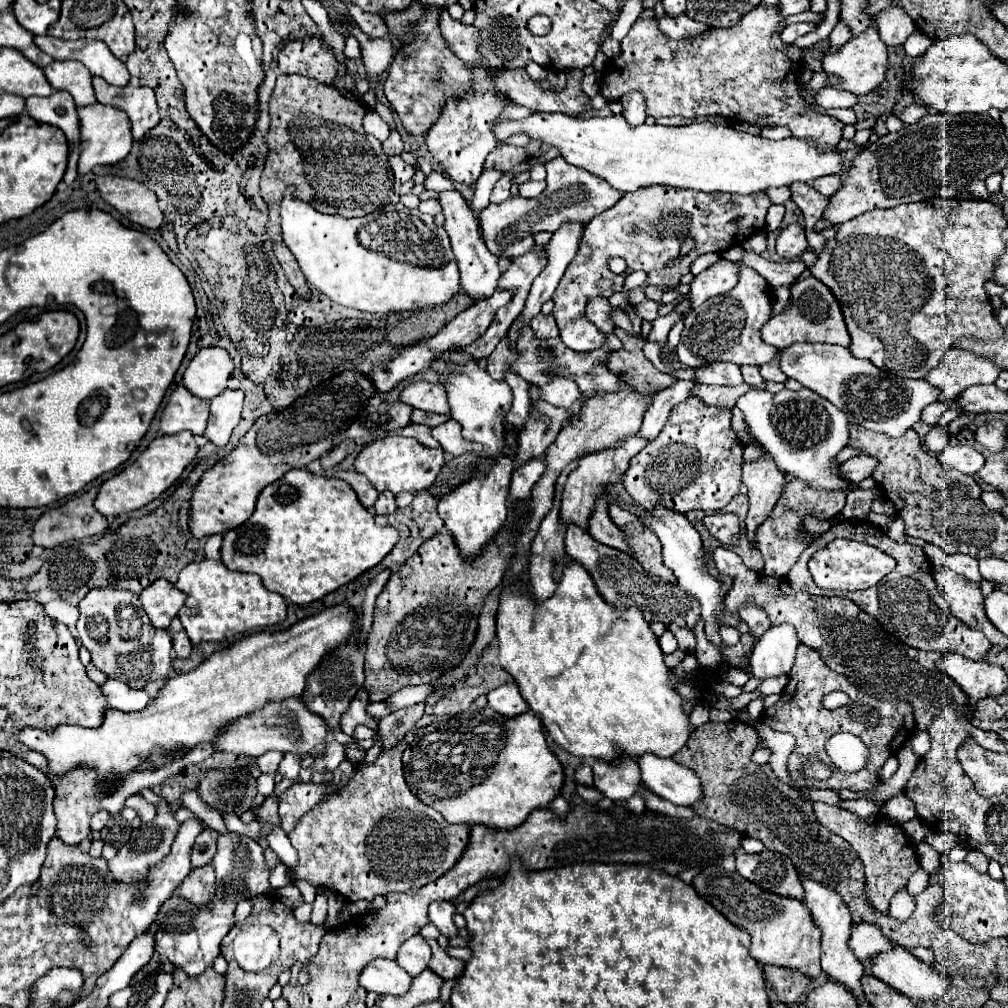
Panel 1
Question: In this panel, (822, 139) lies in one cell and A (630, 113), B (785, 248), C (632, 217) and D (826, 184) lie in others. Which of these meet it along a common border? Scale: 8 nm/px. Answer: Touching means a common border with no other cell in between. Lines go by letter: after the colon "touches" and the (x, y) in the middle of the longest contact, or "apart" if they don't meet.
A: touches (643, 98)
B: apart
C: apart
D: apart

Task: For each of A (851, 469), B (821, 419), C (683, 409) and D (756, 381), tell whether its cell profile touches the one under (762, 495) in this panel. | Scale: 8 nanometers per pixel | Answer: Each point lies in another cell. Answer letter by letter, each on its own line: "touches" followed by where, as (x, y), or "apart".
A: apart
B: touches (774, 462)
C: touches (741, 471)
D: apart

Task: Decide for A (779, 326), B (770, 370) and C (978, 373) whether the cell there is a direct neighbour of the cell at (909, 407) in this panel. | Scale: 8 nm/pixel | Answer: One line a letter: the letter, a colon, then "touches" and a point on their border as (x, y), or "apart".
A: touches (815, 342)
B: touches (781, 369)
C: touches (933, 385)

